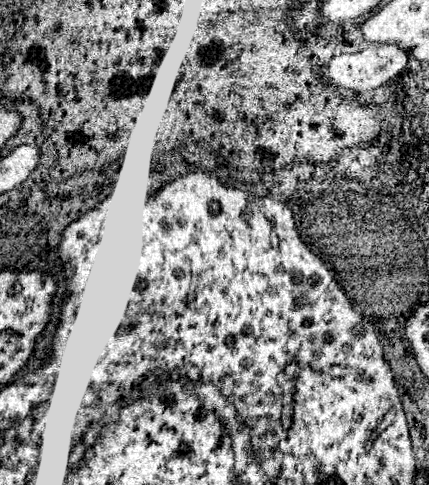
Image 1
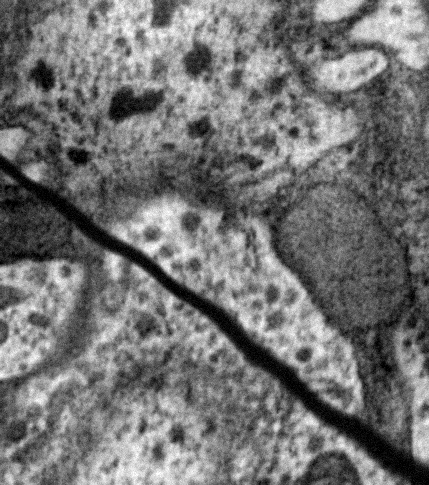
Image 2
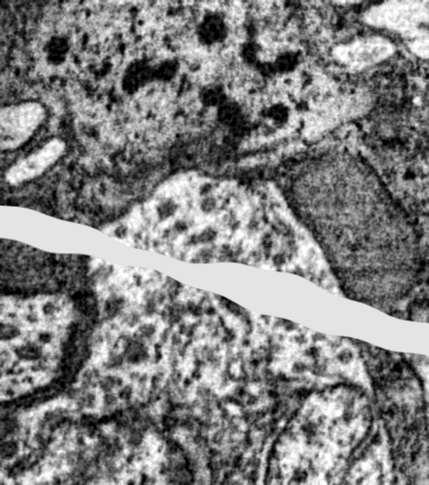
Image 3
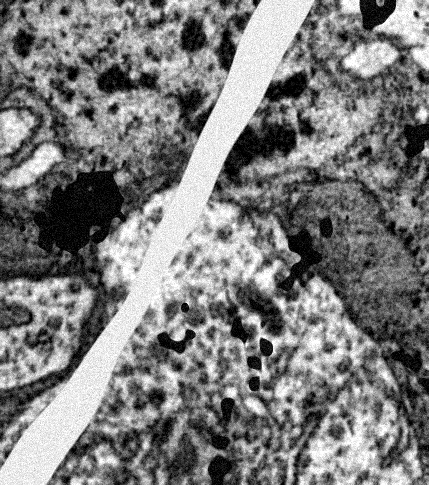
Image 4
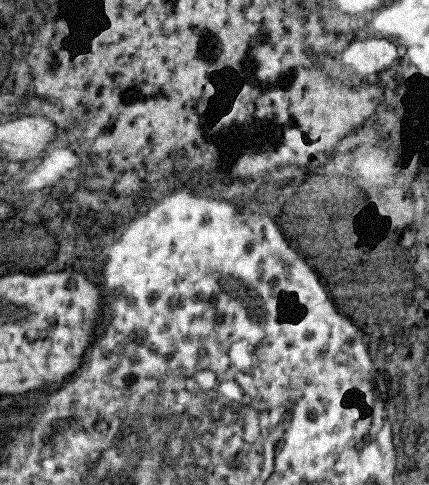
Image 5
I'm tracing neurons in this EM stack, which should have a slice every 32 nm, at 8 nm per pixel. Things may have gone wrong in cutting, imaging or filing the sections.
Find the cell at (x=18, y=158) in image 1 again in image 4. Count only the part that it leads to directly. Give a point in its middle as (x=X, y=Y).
(x=27, y=174)

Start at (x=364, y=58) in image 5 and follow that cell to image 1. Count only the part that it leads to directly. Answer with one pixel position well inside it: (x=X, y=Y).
(x=361, y=72)

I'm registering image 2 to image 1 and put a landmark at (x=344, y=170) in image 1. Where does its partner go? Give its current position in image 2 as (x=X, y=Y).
(x=321, y=174)

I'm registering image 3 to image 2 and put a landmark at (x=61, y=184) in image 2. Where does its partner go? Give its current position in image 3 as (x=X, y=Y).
(x=73, y=159)

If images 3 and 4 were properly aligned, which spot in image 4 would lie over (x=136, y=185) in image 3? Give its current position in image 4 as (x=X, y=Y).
(x=128, y=190)

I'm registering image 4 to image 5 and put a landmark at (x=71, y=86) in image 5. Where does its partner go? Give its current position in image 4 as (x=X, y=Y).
(x=42, y=67)

